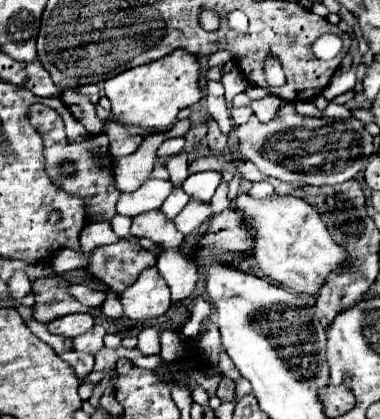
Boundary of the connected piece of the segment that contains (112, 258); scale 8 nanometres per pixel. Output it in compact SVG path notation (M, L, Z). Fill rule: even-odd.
M119 241L115 245L95 249L89 271L95 273L109 291L119 295L139 277L143 269L155 265L155 261L157 257L153 251L147 251L133 241Z

